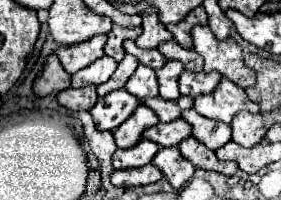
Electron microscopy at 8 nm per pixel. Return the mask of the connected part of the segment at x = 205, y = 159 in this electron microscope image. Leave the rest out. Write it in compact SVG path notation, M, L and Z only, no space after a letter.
M193 137L181 141L179 151L187 161L191 161L199 169L211 169L211 171L217 171L223 175L235 175L235 171L239 169L237 163L225 163L225 161L217 159L217 155L213 151L209 151L203 143L197 143Z

